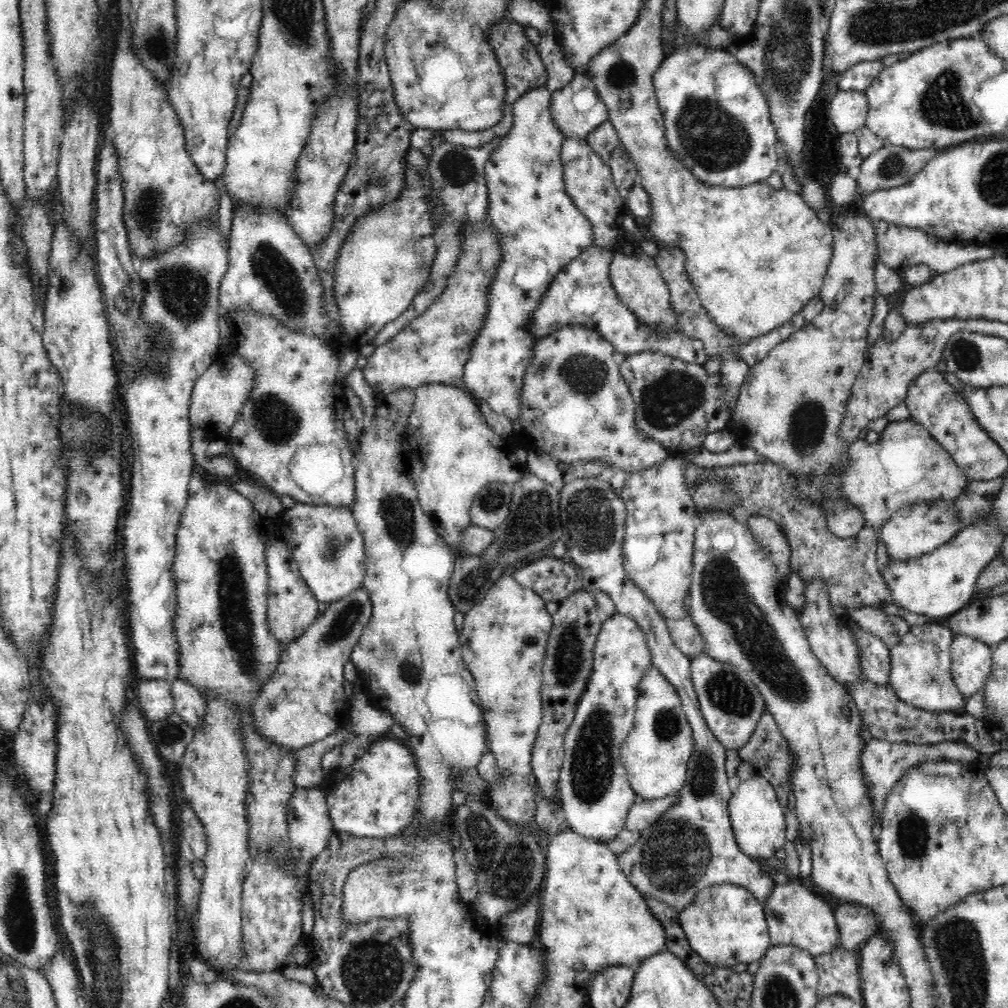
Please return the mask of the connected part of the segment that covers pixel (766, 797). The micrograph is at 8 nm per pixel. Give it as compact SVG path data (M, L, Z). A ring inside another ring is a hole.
M758 774L741 781L733 791L728 810L737 845L744 854L753 859L768 859L781 855L786 839L784 807L779 803L774 787Z

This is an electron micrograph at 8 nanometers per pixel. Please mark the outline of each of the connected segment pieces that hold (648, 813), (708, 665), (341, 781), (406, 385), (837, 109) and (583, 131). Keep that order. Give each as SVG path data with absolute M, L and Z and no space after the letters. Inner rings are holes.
M668 795L664 798L657 799L636 799L635 803L628 811L625 828L628 830L642 830L659 820L659 816L663 815L675 802L676 798Z
M706 653L691 659L691 679L700 710L712 735L726 749L738 750L748 744L760 717L766 712L765 700L749 674L730 663L723 663Z
M380 738L354 764L340 767L323 779L322 789L333 827L360 837L384 839L401 834L415 815L420 781L419 770L408 747L392 738Z
M489 220L464 224L462 254L456 272L448 278L446 290L422 316L412 320L404 330L386 344L377 346L363 368L365 381L377 394L400 389L415 389L424 384L448 384L462 388L464 367L473 340L477 337L488 310L489 284L502 260L496 229Z
M838 91L831 99L829 112L836 130L854 132L866 126L869 104L865 91Z
M575 74L575 77L562 88L552 92L550 113L552 121L556 123L558 131L562 132L564 138L587 138L587 134L592 132L608 120L607 106L598 99L596 104L587 112L579 112L572 103L572 96L584 88L594 89L594 83L586 74Z

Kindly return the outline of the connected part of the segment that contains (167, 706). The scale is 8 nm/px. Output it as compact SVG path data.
M140 680L136 694L142 715L148 721L166 720L175 713L171 685L165 680Z

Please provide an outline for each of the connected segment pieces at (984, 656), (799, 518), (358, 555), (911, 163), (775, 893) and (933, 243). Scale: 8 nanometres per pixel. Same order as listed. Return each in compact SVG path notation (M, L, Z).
M956 634L951 644L951 675L965 699L983 690L991 673L990 646L965 634Z
M765 461L710 470L690 464L686 477L686 484L690 490L694 490L698 482L704 482L708 478L732 482L739 500L737 506L730 510L735 520L746 524L748 517L756 514L774 520L782 528L791 547L792 572L799 574L805 583L814 577L822 579L826 583L834 608L852 610L866 606L881 608L884 604L895 604L876 563L879 534L875 528L865 526L856 538L840 539L832 535L827 528L824 511L816 503L800 499L796 478L784 465Z
M296 503L280 518L283 539L298 563L301 578L318 601L337 602L363 585L367 573L364 538L350 508Z
M886 142L863 160L857 191L864 196L906 184L936 155L936 149L909 149Z
M790 878L785 884L776 883L763 907L770 945L794 945L806 950L814 958L840 949L835 911L830 909L827 901L807 889L799 879Z
M870 219L876 229L876 242L878 243L878 260L896 272L905 272L908 267L924 264L933 270L934 274L942 274L958 268L967 263L993 258L994 247L988 244L977 244L969 241L943 241L934 235L918 228L895 225L885 220Z

